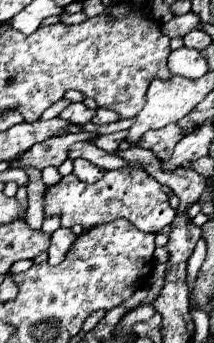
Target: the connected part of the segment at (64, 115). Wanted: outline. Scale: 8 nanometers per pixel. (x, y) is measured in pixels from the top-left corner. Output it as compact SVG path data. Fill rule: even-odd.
M80 102L80 104L70 104L70 106L66 106L59 115L60 118L76 125L84 125L86 122L90 122L92 116L94 116L94 110L86 108L82 102Z

